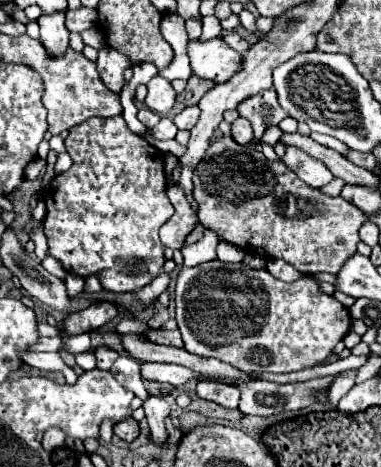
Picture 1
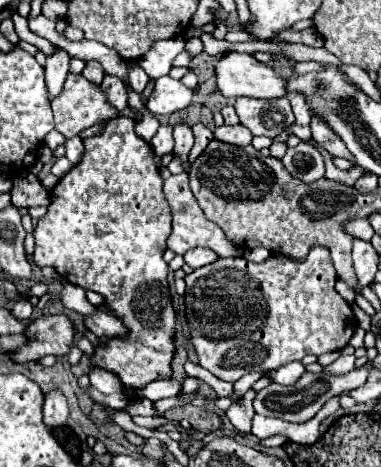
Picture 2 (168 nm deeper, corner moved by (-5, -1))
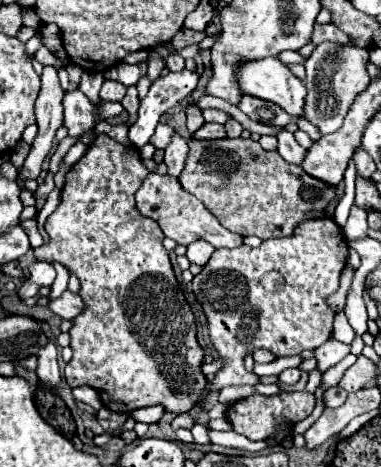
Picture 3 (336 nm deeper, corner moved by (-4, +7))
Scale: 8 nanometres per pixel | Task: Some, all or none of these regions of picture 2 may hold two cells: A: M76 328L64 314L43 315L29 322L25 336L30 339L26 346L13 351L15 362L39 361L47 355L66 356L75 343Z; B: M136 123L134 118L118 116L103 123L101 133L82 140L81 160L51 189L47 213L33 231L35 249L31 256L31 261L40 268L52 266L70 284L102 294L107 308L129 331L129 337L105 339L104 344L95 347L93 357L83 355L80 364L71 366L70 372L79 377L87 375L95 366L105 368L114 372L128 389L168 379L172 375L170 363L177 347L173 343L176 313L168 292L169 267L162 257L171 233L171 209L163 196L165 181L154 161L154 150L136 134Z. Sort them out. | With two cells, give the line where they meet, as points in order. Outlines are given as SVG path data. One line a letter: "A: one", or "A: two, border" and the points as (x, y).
A: one
B: one

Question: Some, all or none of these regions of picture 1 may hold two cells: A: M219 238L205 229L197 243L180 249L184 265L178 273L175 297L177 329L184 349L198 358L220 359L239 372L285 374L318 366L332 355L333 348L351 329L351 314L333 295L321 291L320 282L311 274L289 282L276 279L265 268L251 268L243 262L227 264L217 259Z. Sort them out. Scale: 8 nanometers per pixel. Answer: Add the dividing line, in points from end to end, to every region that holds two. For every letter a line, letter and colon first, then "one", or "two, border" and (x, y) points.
A: two, border (216, 259), (194, 266), (184, 265)

